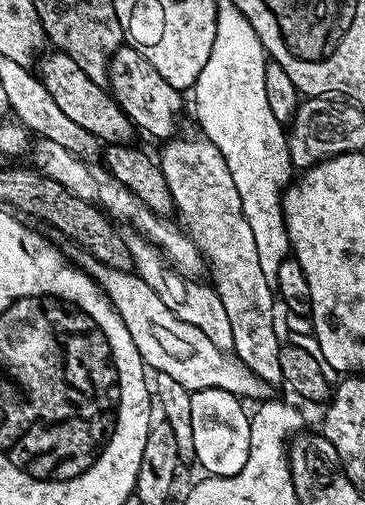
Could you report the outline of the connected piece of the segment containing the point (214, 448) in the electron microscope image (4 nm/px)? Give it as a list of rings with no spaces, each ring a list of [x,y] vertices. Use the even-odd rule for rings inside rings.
[[[199,390],[191,396],[191,421],[194,435],[196,463],[202,464],[210,476],[234,476],[243,470],[247,462],[247,454],[251,450],[251,426],[249,425],[250,413],[245,412],[246,405],[238,397],[227,390]]]

